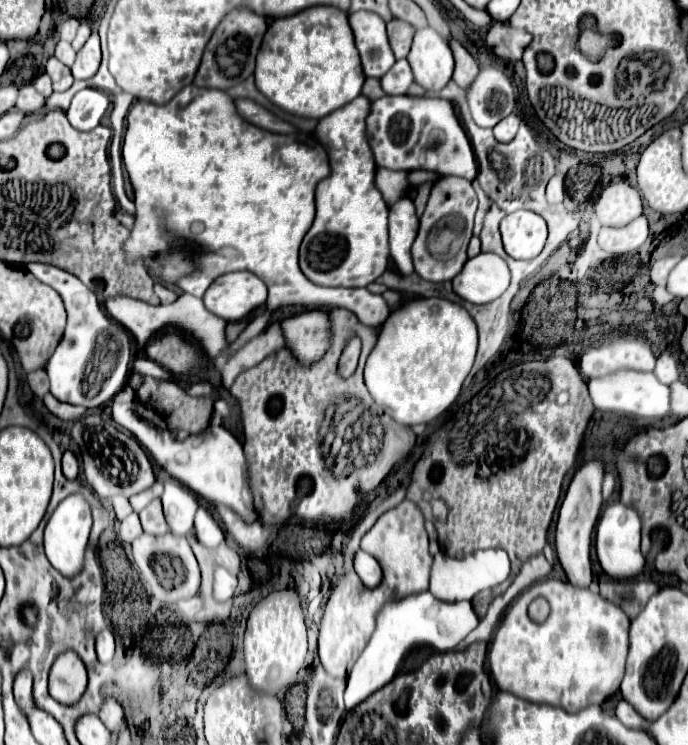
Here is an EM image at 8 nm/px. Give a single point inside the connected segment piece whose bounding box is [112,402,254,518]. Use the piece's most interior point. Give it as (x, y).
(212, 464)

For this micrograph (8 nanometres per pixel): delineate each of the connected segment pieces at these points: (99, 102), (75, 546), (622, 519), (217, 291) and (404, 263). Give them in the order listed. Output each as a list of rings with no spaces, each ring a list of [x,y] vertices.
[[[84,88],[72,98],[66,116],[76,130],[92,130],[100,124],[108,106],[110,106],[108,94],[96,88]]]
[[[72,494],[64,498],[54,514],[50,516],[46,530],[44,530],[44,548],[50,564],[66,578],[74,578],[84,564],[84,550],[88,544],[88,534],[92,526],[92,516],[90,516],[90,506],[84,500],[82,494]]]
[[[610,502],[604,506],[596,524],[594,546],[602,570],[612,578],[634,578],[644,568],[644,556],[640,554],[640,514],[622,504]]]
[[[230,272],[214,280],[204,294],[204,306],[224,318],[238,322],[248,318],[266,302],[266,284],[252,272]]]
[[[404,196],[389,209],[390,257],[404,276],[414,272],[410,248],[418,234],[418,216],[414,204]]]

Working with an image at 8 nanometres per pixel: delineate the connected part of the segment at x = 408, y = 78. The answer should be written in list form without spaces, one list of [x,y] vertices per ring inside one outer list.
[[[396,60],[390,72],[386,72],[386,76],[380,78],[382,90],[386,94],[406,94],[412,82],[414,82],[414,76],[412,76],[408,60]]]

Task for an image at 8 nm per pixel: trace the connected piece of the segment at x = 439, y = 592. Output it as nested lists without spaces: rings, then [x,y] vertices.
[[[500,548],[490,550],[478,550],[466,558],[450,558],[444,552],[438,552],[434,556],[432,574],[430,574],[430,592],[444,602],[456,602],[456,600],[472,600],[474,594],[480,590],[496,586],[496,570],[510,570],[508,554]]]

